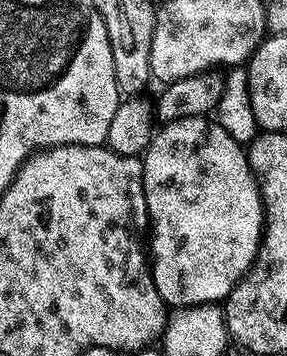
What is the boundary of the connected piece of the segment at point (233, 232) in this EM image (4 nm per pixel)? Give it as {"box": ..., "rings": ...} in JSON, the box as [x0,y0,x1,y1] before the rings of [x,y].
{"box":[142,117,265,307],"rings":[[[183,117],[179,121],[169,121],[162,126],[163,130],[156,132],[151,139],[151,145],[146,153],[142,154],[143,162],[143,190],[147,200],[147,215],[149,218],[150,232],[155,232],[151,237],[151,249],[149,245],[149,264],[151,266],[151,278],[161,295],[161,299],[171,307],[186,307],[189,305],[206,305],[219,303],[231,294],[232,289],[243,279],[243,274],[250,269],[255,261],[255,254],[259,252],[259,242],[265,214],[261,200],[261,189],[257,184],[257,178],[251,171],[251,165],[247,162],[247,155],[242,144],[230,137],[222,128],[218,120],[207,117]]]}

